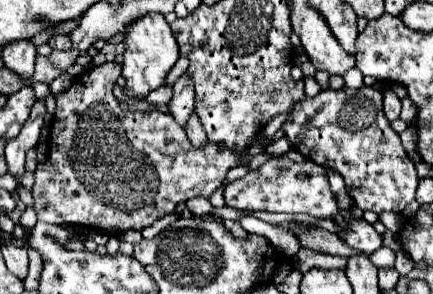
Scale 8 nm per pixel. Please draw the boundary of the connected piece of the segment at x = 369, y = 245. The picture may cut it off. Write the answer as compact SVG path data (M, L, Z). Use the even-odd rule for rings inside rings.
M348 211L340 213L342 219L346 221L346 225L350 229L342 229L340 237L356 251L364 253L364 255L372 255L376 249L382 247L382 237L374 231L374 227L370 223L366 223L364 219L356 219L352 217Z

